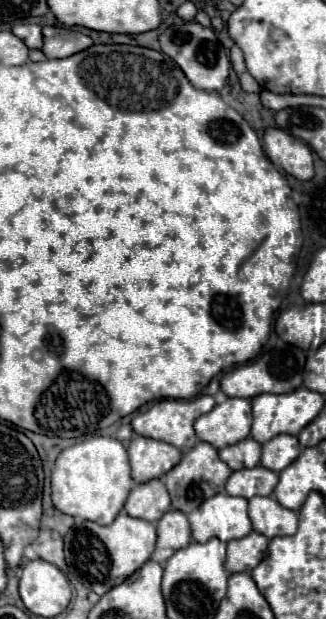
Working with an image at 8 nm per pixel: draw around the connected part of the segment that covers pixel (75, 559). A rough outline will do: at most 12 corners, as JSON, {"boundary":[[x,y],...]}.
{"boundary":[[122,511],[74,525],[74,579],[104,595],[150,559],[156,527]]}

